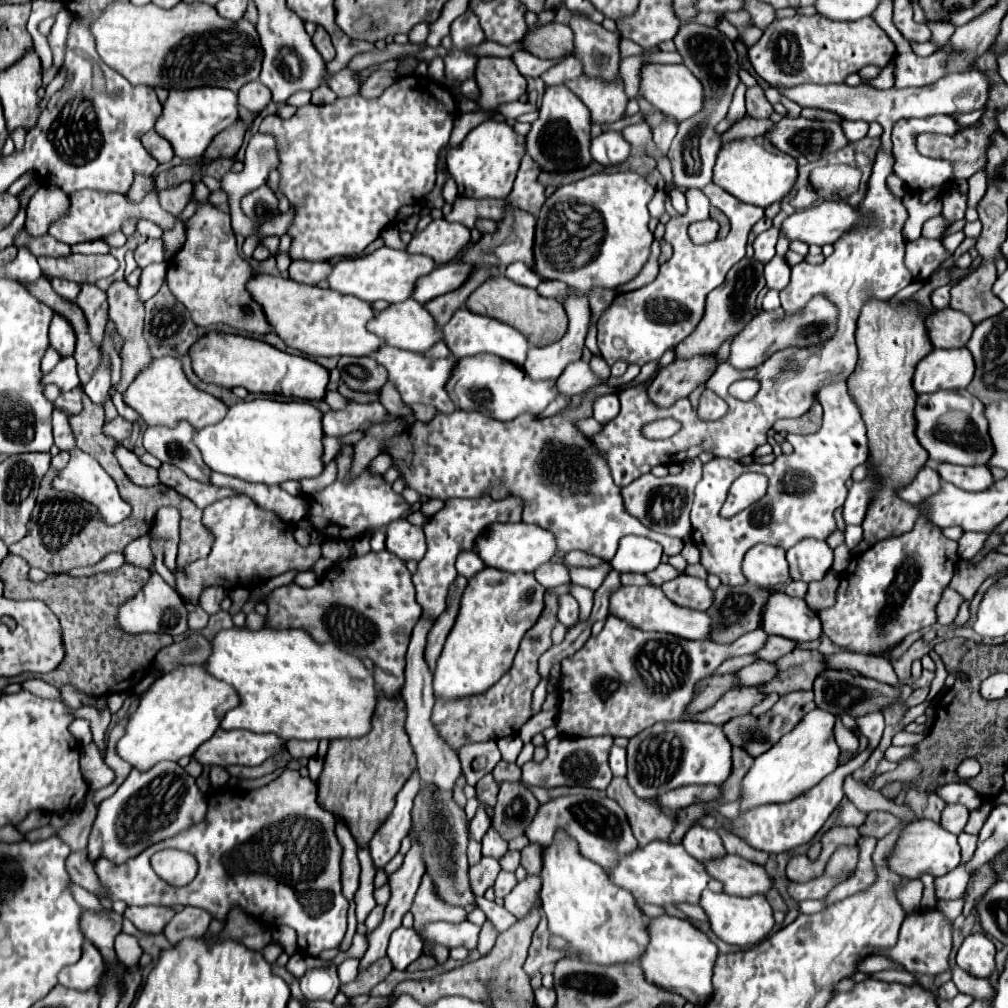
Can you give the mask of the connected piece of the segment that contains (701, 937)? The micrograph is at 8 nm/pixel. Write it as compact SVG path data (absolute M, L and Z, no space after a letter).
M658 916L650 920L650 944L642 954L640 968L652 984L684 996L688 1002L700 1004L712 996L712 968L718 956L718 948L708 940L704 932L692 926L688 920Z

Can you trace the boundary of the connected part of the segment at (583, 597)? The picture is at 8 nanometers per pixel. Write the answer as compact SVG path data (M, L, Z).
M570 583L570 593L572 596L574 596L574 598L576 598L577 602L579 603L580 621L578 621L578 623L587 620L593 608L594 591Z

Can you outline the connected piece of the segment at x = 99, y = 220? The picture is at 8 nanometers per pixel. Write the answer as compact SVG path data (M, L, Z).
M152 190L140 204L130 204L126 202L126 198L122 194L112 194L108 192L106 196L102 196L100 192L74 192L74 196L68 196L70 198L70 208L68 208L68 216L62 218L62 220L56 220L54 224L50 224L48 228L48 234L54 236L58 242L64 242L64 244L76 244L76 242L92 242L92 240L98 240L98 238L104 238L112 232L118 232L124 218L132 218L132 216L138 216L138 218L146 218L146 220L152 220L156 224L160 224L164 230L170 230L174 226L174 216L168 214L166 210L160 208L158 204L158 196L156 196L156 190Z

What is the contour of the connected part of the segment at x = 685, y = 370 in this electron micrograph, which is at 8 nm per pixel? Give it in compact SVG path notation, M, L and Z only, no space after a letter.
M692 356L690 360L674 360L664 366L648 384L648 396L658 406L672 406L678 398L686 398L704 384L718 368L718 356Z

